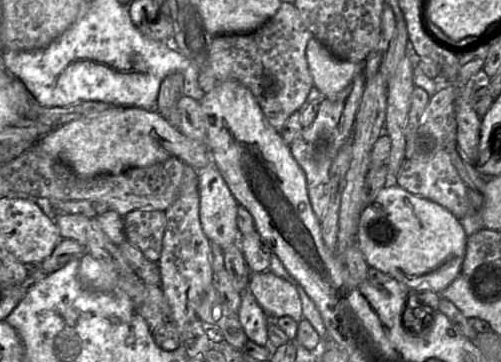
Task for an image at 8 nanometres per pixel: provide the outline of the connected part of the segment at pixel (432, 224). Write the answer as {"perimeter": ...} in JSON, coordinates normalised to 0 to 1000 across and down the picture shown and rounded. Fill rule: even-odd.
{"perimeter":[[[776,503],[747,552],[723,580],[713,666],[735,732],[788,768],[804,787],[826,798],[860,798],[880,807],[920,757],[930,702],[932,646],[918,605],[888,572],[826,539],[806,519]]]}

